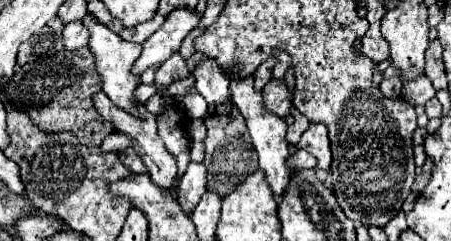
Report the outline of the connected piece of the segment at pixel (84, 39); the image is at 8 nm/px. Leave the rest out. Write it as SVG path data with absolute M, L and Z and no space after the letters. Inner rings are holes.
M71 21L63 29L63 45L65 49L79 49L89 43L89 33L83 21Z

